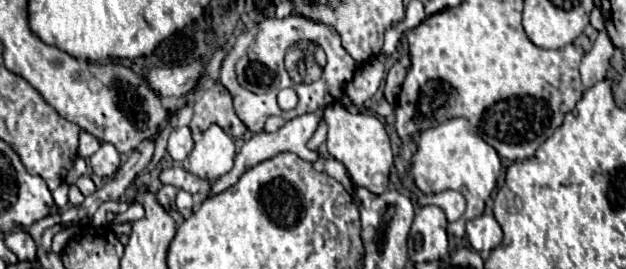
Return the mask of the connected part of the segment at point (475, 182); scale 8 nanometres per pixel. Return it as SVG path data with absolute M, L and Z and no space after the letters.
M452 119L424 131L420 135L418 151L412 157L412 169L410 169L410 175L414 177L414 183L422 193L438 193L438 191L454 189L464 195L468 203L466 213L458 221L450 223L448 229L448 235L458 239L466 235L466 223L482 215L484 205L490 199L500 173L502 173L502 163L496 149L492 149L480 135L476 135L466 119Z

